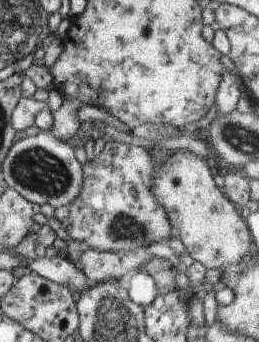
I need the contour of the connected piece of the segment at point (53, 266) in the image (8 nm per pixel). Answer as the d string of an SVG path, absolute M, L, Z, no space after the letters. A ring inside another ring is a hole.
M54 256L50 259L23 259L26 268L36 276L65 286L70 292L86 292L92 284L68 259Z

